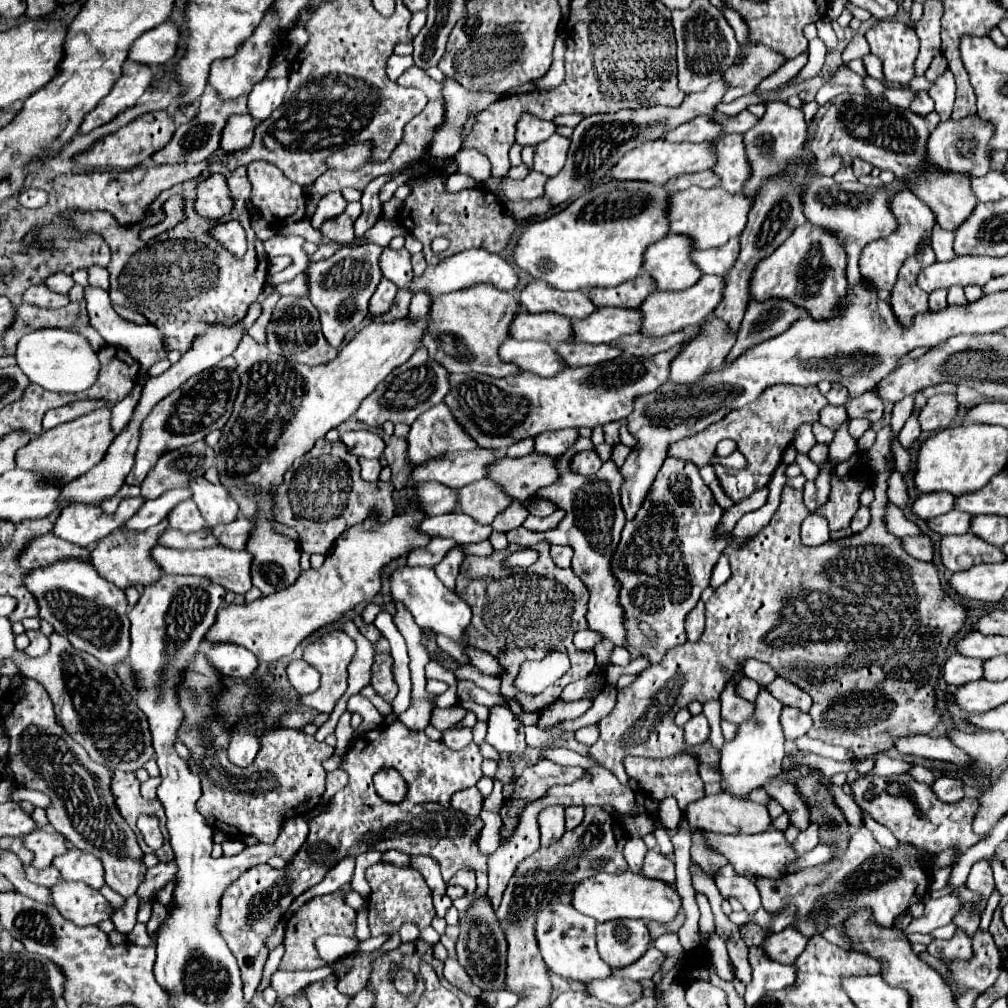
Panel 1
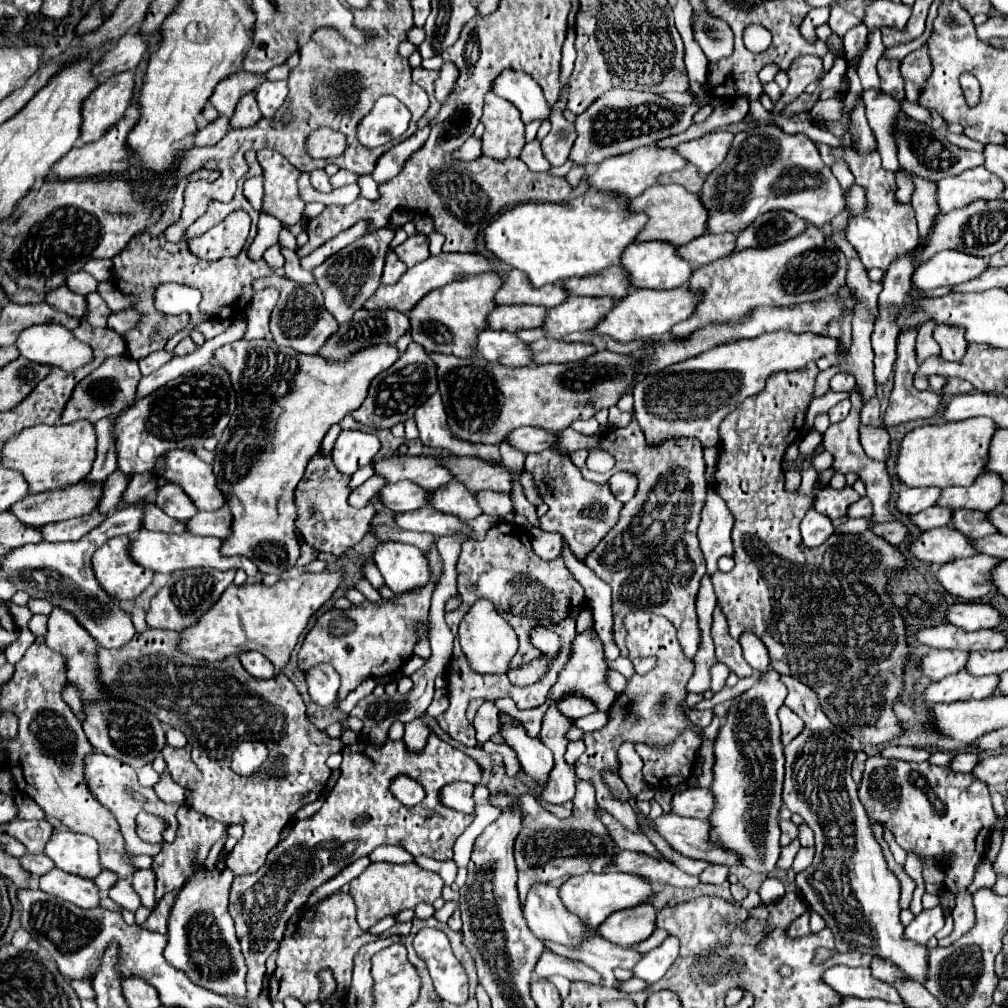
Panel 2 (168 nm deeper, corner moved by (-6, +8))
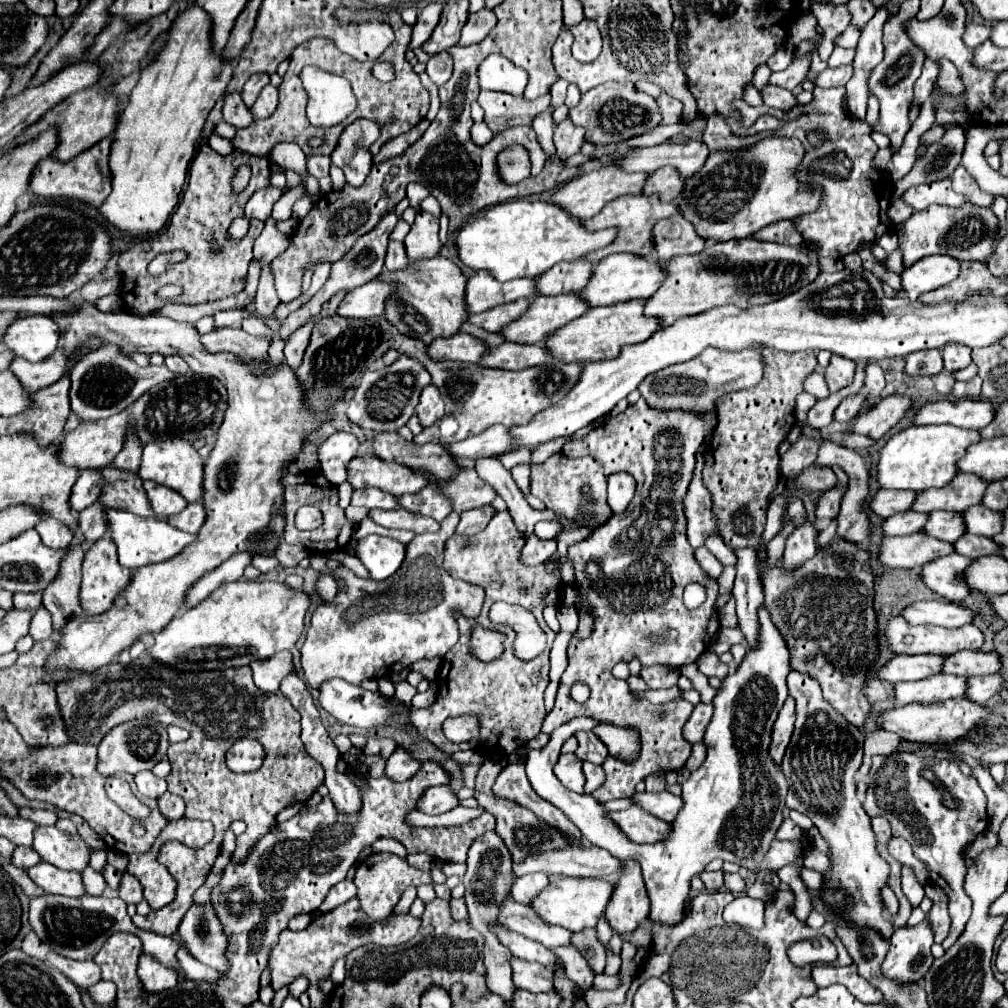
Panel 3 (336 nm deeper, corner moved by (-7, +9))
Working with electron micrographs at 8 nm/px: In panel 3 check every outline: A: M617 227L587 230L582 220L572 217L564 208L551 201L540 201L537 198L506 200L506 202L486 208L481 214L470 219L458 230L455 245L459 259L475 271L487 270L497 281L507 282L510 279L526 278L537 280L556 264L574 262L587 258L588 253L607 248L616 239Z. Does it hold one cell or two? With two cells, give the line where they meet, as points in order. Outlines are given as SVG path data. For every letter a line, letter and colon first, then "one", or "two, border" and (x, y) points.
A: one

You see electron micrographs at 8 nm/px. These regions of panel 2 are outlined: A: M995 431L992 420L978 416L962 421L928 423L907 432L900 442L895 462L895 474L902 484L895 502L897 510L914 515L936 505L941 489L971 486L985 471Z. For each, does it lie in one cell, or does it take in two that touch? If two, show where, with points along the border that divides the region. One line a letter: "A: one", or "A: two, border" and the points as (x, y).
A: two, border (902, 486), (937, 486), (940, 489)

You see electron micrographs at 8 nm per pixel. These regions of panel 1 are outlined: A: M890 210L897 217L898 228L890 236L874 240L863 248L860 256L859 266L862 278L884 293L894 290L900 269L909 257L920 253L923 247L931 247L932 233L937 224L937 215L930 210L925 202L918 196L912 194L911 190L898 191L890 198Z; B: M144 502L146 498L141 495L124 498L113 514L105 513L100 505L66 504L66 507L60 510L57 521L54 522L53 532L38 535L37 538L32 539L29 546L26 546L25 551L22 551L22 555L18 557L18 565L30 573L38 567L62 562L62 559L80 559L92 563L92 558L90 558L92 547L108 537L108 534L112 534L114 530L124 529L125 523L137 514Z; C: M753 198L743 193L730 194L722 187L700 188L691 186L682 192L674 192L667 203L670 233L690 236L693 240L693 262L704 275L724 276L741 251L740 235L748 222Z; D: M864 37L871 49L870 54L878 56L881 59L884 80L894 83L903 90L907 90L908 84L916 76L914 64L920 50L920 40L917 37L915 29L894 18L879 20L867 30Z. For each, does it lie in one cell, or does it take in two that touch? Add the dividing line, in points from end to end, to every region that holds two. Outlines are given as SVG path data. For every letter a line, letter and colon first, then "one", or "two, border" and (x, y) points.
A: one
B: two, border (51, 533), (54, 533), (62, 540), (90, 549)
C: two, border (739, 237), (732, 236), (716, 247), (694, 249)
D: one

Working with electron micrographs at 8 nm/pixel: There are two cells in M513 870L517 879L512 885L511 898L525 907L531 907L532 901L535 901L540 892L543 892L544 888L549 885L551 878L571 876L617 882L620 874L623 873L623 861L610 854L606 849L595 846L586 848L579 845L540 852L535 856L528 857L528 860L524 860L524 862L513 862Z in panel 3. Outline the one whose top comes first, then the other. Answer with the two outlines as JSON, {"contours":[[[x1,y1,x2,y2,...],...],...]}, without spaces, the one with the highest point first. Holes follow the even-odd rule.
{"contours":[[[568,846,565,849,549,850,540,852,535,856,528,857,524,862,513,862,513,870,517,877,535,872,542,872,551,878,571,876,580,878,598,878,606,881,617,882,620,874,623,873,623,861,610,854,606,849,592,846,586,848]],[[542,872,530,873,517,877,516,882,512,885,511,898,513,901,531,907,532,901,539,897,540,892,549,885,551,877]]]}

